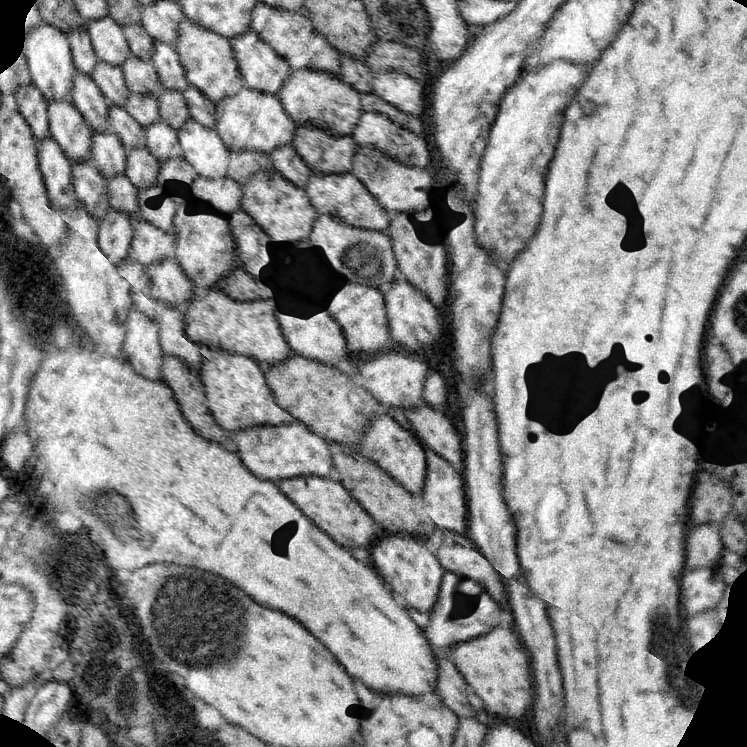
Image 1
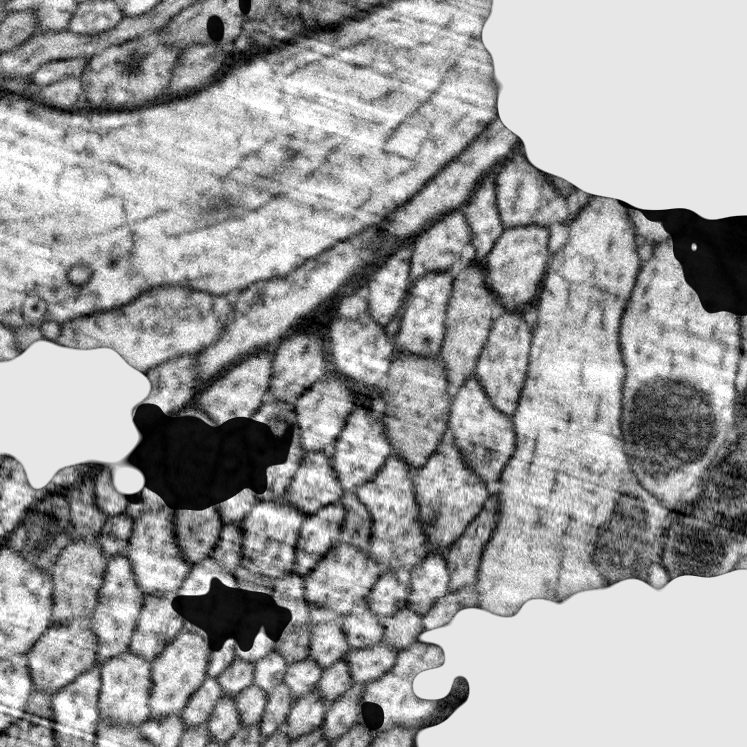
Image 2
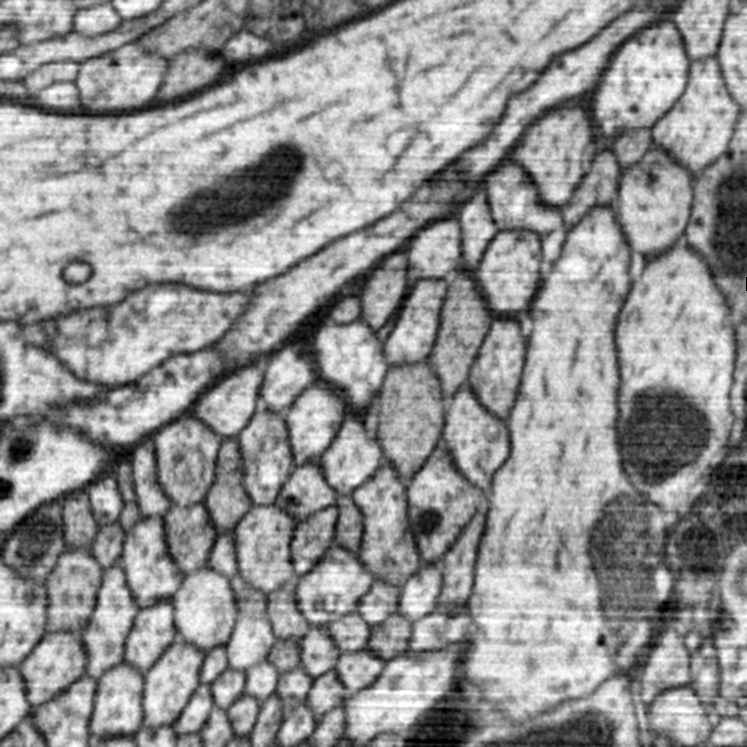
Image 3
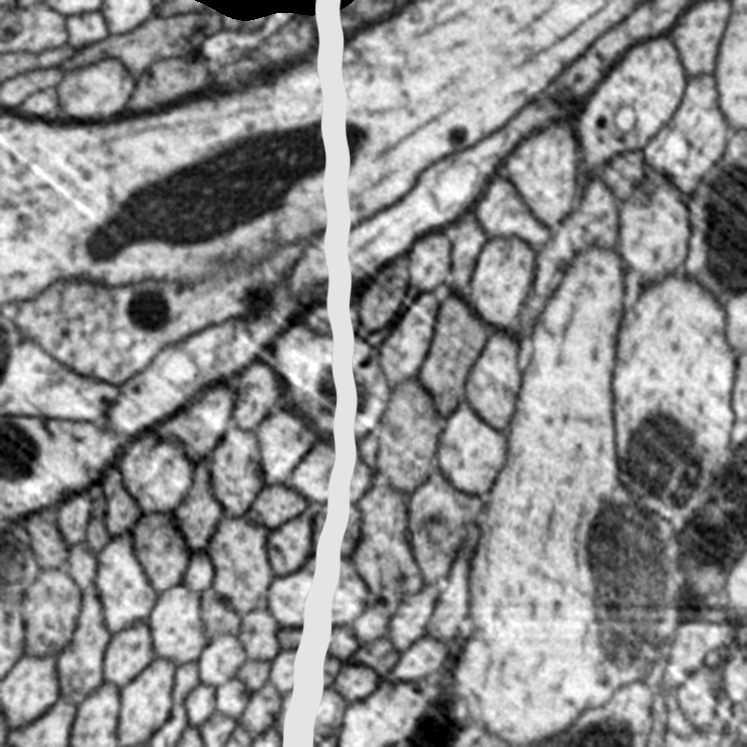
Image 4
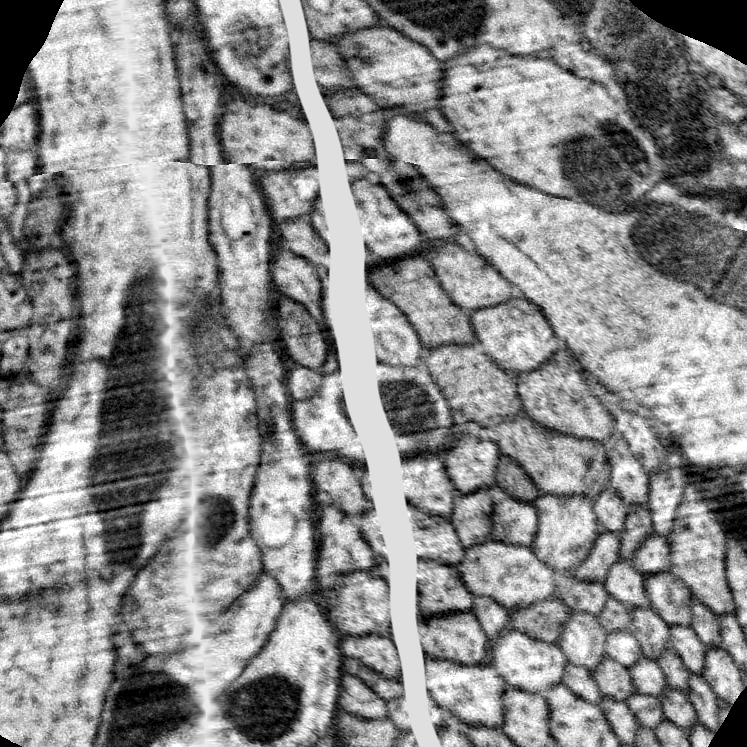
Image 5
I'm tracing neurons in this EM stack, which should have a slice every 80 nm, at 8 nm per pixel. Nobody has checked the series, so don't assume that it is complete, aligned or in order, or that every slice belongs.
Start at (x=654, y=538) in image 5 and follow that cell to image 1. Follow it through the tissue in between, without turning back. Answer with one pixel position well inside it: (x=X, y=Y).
(x=114, y=235)

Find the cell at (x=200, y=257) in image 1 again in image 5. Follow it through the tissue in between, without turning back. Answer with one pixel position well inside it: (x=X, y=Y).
(x=568, y=530)

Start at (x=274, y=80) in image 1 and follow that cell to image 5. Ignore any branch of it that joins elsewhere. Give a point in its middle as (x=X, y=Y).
(x=527, y=722)

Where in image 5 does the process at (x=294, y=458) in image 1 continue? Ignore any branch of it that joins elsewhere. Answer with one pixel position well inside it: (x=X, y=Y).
(x=516, y=335)

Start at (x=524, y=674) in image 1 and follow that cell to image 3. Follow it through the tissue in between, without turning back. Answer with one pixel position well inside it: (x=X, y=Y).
(x=552, y=151)

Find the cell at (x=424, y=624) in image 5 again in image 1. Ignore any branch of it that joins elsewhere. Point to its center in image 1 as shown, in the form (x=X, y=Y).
(x=324, y=155)

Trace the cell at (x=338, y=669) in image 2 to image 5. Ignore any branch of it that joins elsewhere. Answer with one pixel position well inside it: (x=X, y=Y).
(x=672, y=600)

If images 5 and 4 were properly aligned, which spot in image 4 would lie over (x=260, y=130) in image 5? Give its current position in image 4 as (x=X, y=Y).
(x=541, y=177)

